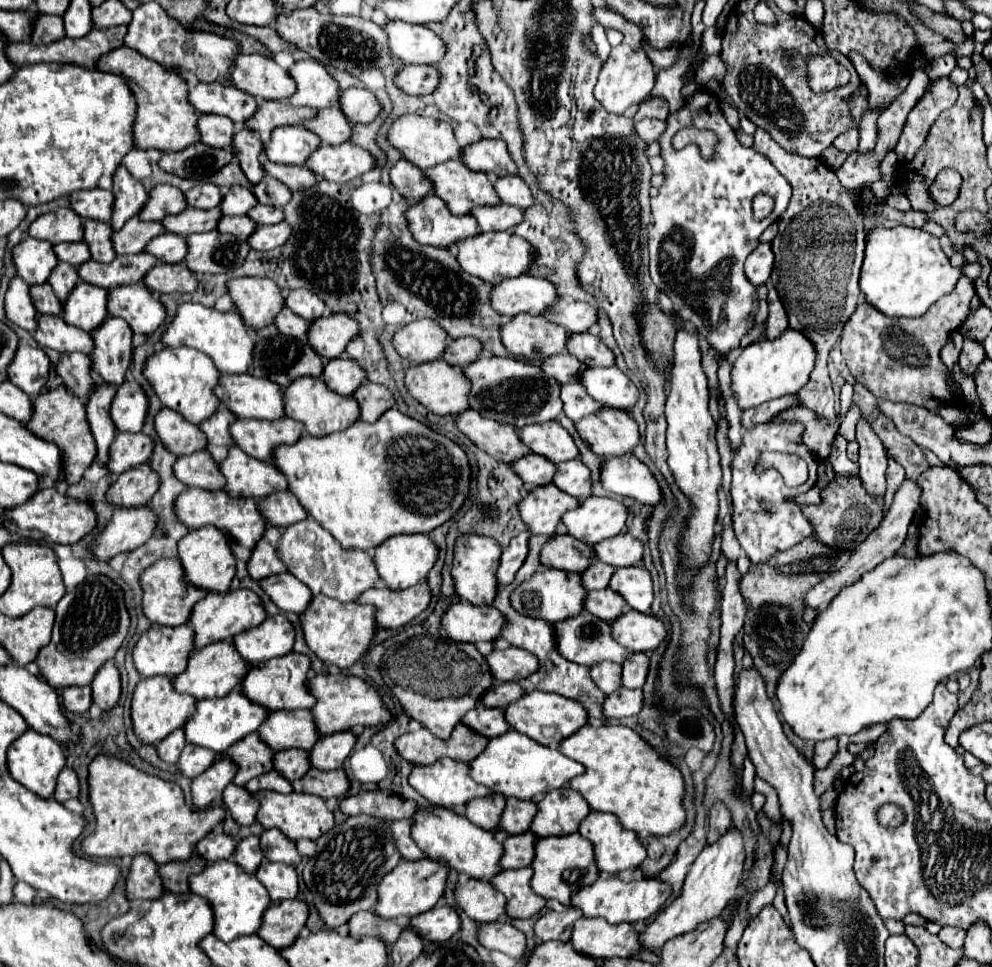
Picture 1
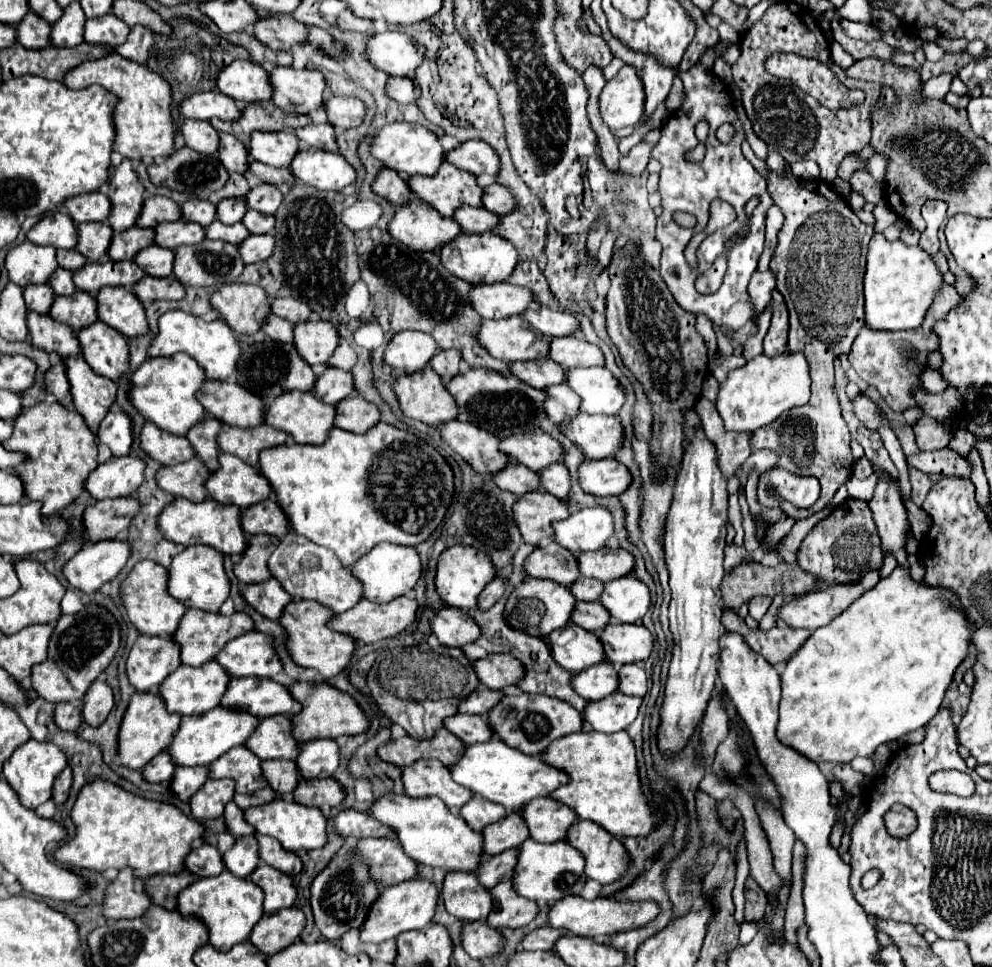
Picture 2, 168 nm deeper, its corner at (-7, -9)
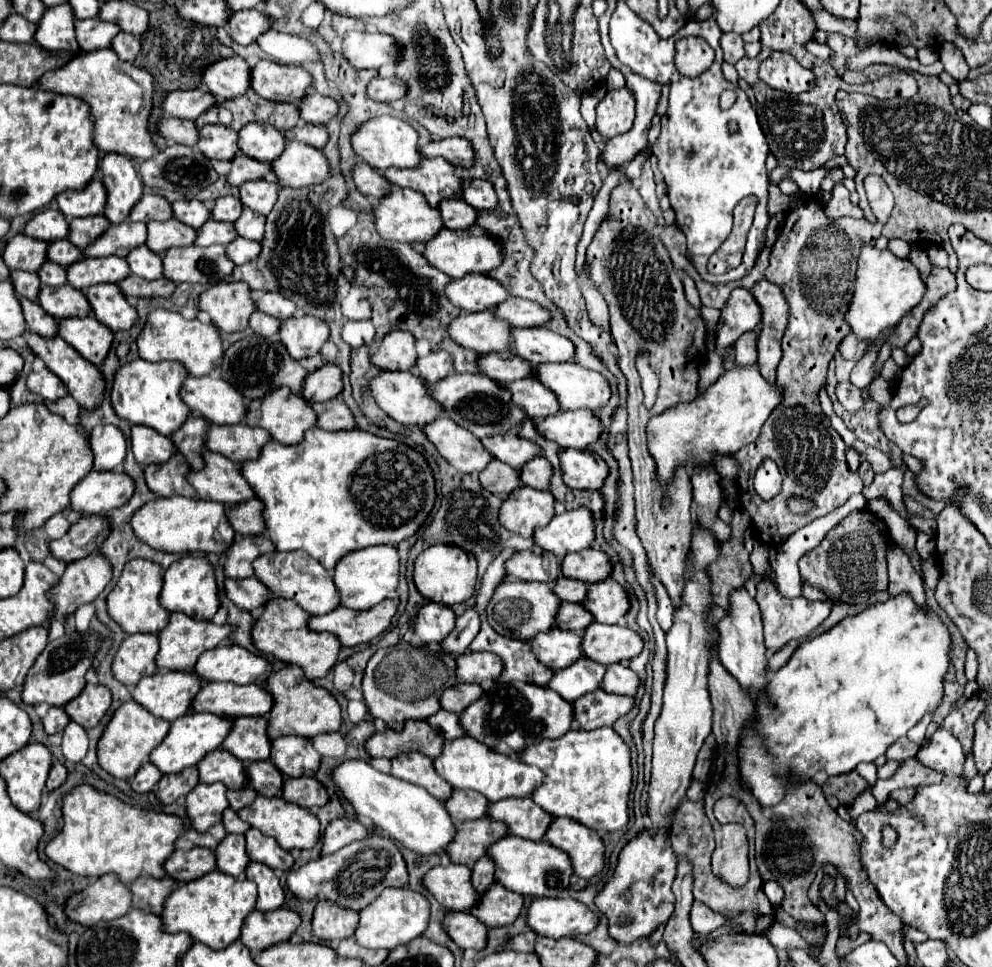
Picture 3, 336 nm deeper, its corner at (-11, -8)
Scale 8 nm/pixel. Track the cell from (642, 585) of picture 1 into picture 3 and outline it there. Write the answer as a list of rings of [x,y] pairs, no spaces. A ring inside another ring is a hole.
[[[607,578],[589,586],[583,606],[591,610],[597,622],[617,624],[621,618],[629,614],[631,598],[619,582],[615,582],[613,578]]]

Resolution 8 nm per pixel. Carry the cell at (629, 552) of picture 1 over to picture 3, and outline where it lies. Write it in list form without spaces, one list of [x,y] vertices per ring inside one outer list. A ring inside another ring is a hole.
[[[583,550],[575,554],[567,554],[563,558],[563,576],[575,578],[587,584],[601,582],[611,576],[613,562],[603,550]]]

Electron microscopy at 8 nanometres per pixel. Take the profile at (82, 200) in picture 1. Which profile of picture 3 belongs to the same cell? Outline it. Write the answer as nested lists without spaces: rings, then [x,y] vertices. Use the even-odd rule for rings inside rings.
[[[93,178],[89,186],[81,192],[61,192],[57,196],[59,210],[65,214],[65,218],[75,218],[75,216],[95,216],[105,210],[107,202],[107,190],[101,180]]]

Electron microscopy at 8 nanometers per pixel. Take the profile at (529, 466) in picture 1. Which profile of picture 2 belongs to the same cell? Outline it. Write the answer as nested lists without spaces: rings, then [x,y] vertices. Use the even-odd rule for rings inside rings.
[[[507,463],[501,471],[497,471],[493,475],[495,485],[503,491],[509,491],[517,497],[539,489],[539,479],[535,479],[533,471],[527,471],[527,467],[519,465],[519,463]]]

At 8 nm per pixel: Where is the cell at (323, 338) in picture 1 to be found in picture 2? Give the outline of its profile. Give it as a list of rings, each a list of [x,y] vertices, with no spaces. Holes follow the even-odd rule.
[[[309,319],[297,323],[293,329],[293,345],[297,347],[301,359],[305,359],[309,365],[327,363],[337,343],[337,329],[323,319]]]

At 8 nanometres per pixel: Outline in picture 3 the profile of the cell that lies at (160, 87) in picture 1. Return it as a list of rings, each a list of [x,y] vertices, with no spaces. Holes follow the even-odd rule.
[[[111,48],[97,52],[81,52],[65,66],[47,72],[37,86],[59,94],[71,94],[89,102],[95,118],[95,144],[105,152],[117,152],[139,160],[153,158],[159,150],[149,134],[149,118],[153,112],[155,78],[131,62],[123,62]]]

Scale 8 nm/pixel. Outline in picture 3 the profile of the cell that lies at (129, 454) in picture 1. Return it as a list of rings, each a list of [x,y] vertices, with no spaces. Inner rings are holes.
[[[91,470],[71,492],[71,508],[81,514],[107,514],[107,512],[123,506],[131,498],[133,492],[135,492],[135,482],[129,474],[123,474],[123,472],[99,474],[97,470]]]

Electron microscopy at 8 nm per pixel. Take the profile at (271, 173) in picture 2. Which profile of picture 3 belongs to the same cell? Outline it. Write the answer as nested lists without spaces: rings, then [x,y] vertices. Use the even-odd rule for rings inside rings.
[[[237,154],[231,160],[233,168],[227,176],[227,182],[231,182],[233,186],[241,186],[243,182],[251,182],[251,180],[261,180],[261,178],[271,178],[271,164],[265,162],[255,162],[253,158],[247,158],[245,154]]]

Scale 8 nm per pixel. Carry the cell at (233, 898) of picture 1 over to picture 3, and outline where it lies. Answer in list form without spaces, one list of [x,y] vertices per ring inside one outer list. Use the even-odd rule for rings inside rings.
[[[213,870],[197,880],[179,884],[175,892],[167,898],[161,916],[165,922],[165,930],[187,932],[197,942],[203,942],[213,950],[223,950],[239,938],[247,914],[255,910],[255,902],[257,902],[255,882],[239,880],[229,874],[223,874],[221,870]]]

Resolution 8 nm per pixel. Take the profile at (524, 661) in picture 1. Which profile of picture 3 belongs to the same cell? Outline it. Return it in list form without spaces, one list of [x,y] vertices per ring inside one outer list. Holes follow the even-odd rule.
[[[469,652],[457,656],[457,678],[459,682],[481,684],[487,680],[497,680],[503,672],[503,664],[497,654],[491,652]]]

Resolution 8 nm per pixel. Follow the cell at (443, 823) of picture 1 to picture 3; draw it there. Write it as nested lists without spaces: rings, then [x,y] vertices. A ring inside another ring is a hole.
[[[347,760],[335,768],[333,780],[341,790],[341,796],[353,804],[359,820],[369,822],[375,828],[387,832],[395,842],[417,854],[429,856],[447,852],[447,846],[455,838],[457,826],[451,822],[451,816],[447,814],[443,802],[431,798],[431,794],[427,794],[427,790],[419,786],[375,770],[369,762]]]

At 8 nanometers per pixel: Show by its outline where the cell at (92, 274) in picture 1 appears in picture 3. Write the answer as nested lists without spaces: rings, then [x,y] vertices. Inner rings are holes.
[[[117,256],[85,258],[67,268],[67,282],[77,290],[87,292],[95,284],[103,284],[103,282],[117,284],[129,274],[131,270],[125,258],[117,258]]]

